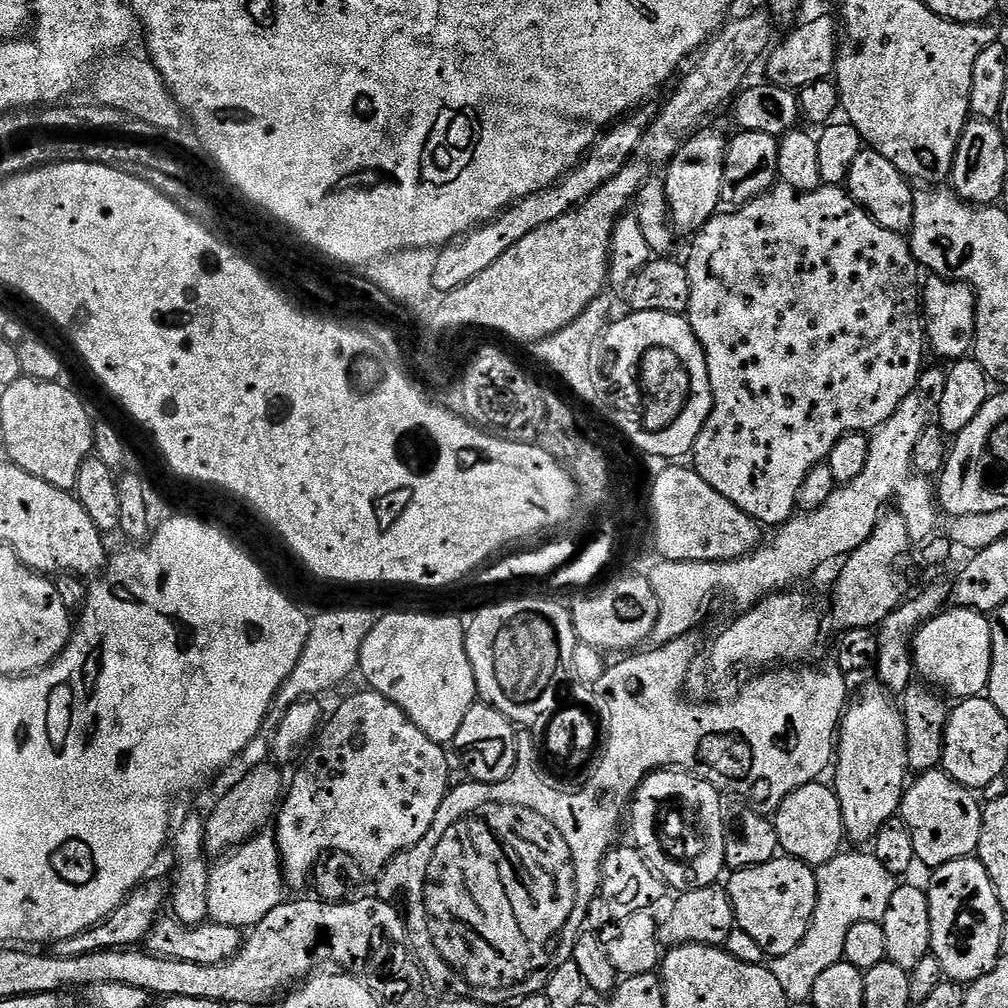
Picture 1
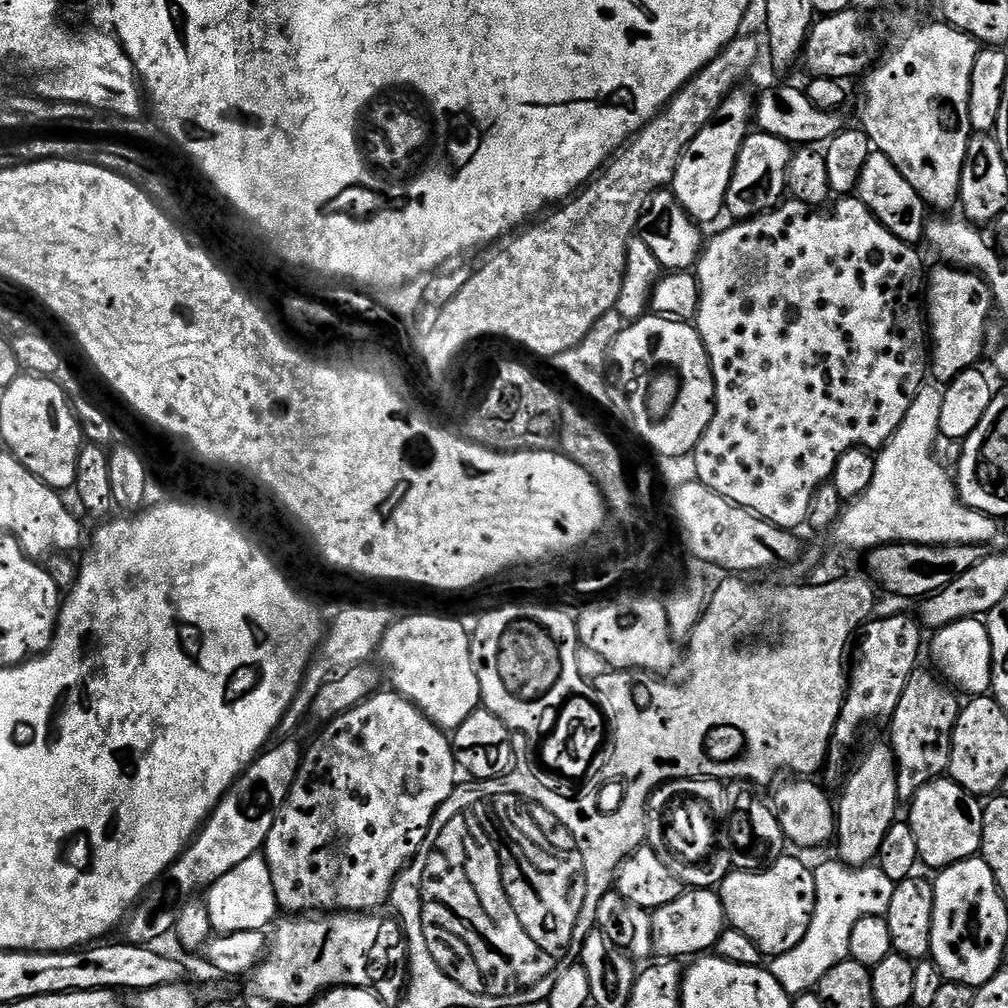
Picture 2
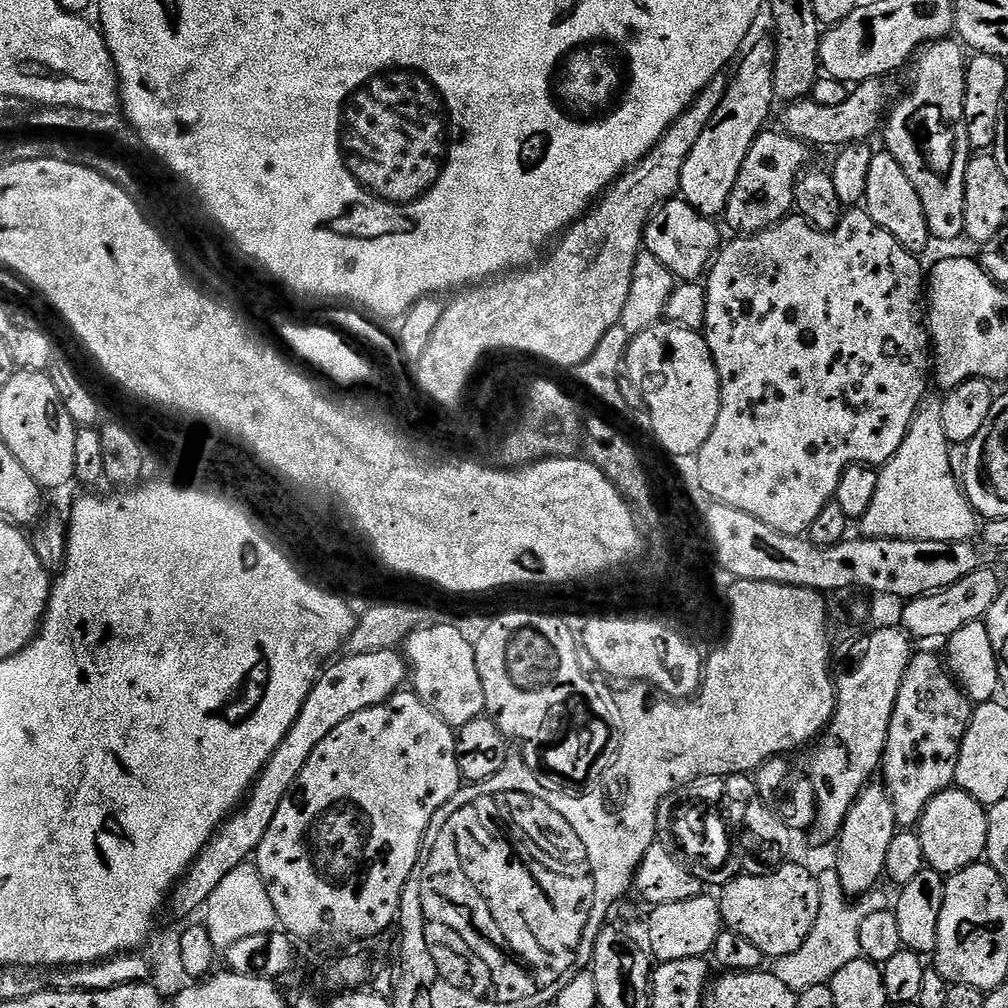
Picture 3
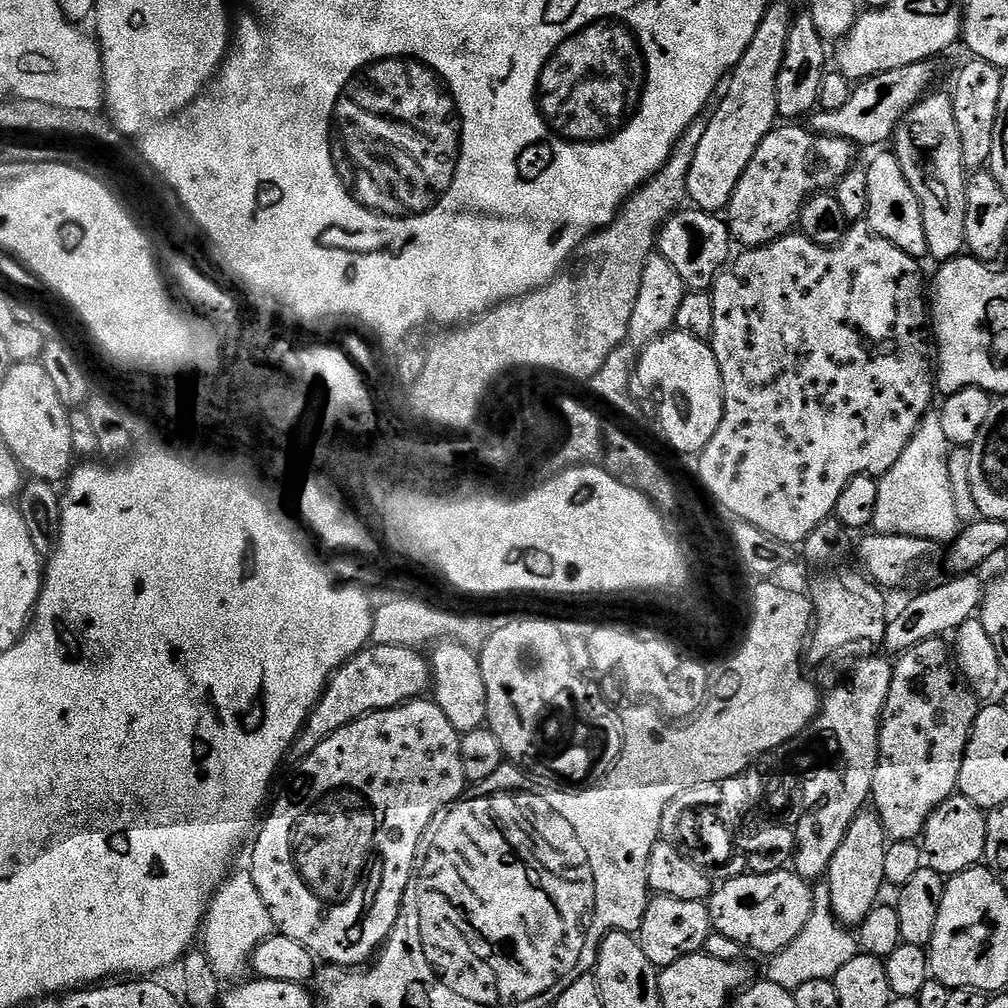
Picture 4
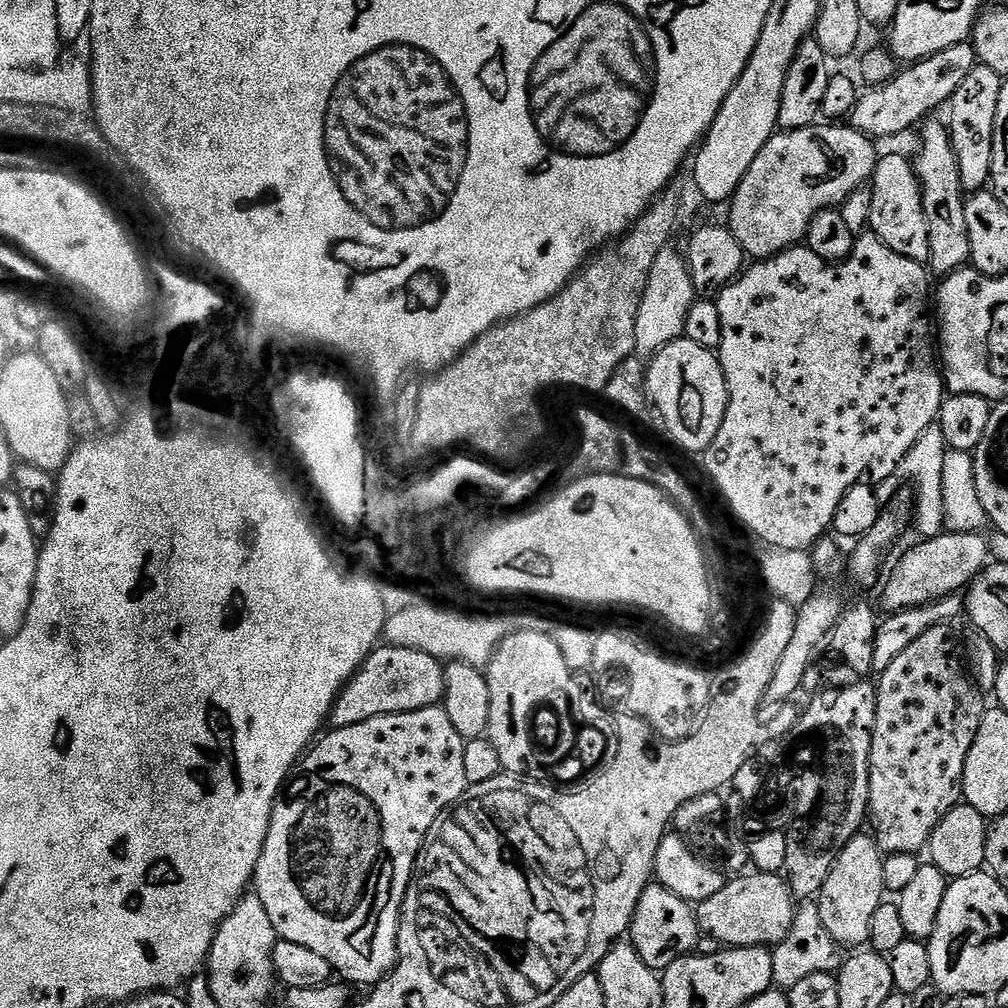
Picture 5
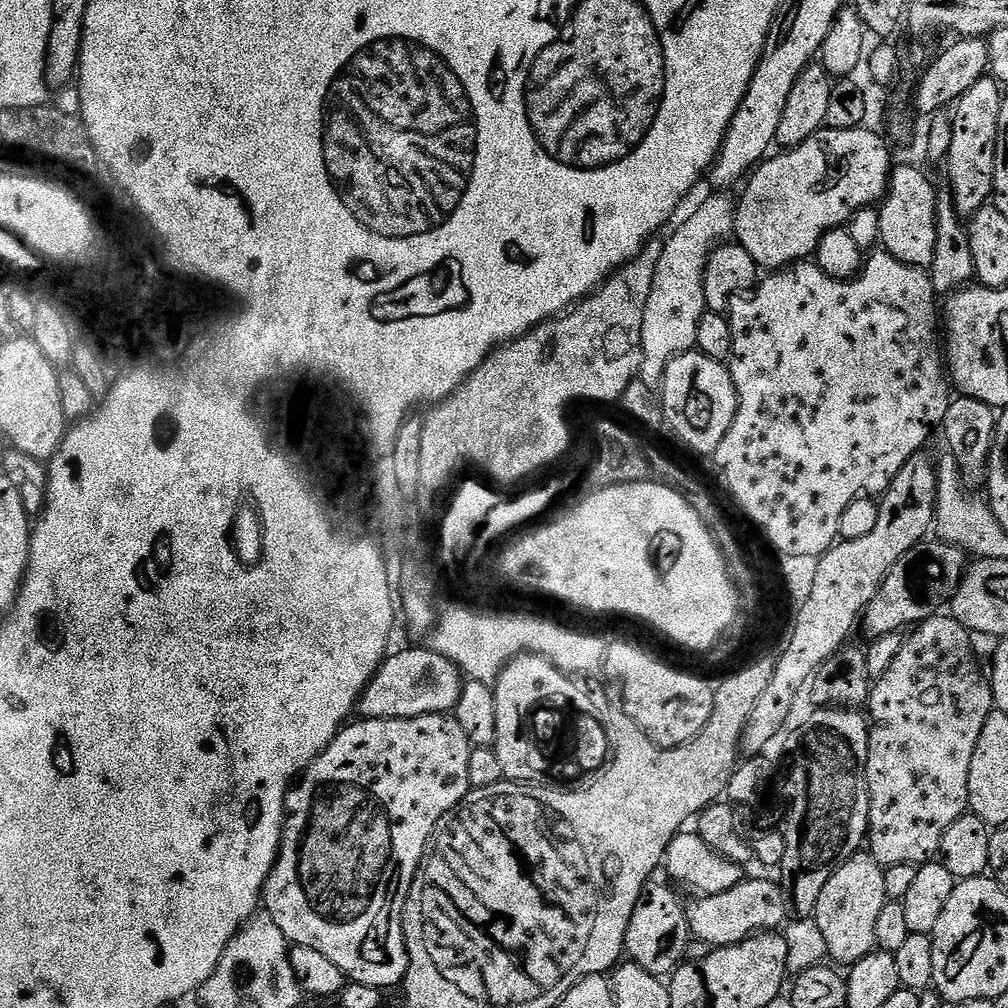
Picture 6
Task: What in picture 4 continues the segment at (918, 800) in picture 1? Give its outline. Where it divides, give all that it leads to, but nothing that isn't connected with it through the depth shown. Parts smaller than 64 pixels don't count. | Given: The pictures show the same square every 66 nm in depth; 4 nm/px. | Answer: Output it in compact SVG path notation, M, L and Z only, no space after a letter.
M951 796L934 810L934 814L930 814L924 827L922 847L927 867L945 878L957 876L967 868L975 868L984 860L987 837L987 815L964 796Z

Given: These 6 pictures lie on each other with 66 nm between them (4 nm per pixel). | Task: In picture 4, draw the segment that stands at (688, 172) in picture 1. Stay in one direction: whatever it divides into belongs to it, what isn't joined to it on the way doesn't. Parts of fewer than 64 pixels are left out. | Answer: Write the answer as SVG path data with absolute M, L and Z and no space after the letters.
M769 3L768 13L754 34L754 42L746 46L746 54L742 54L727 77L724 97L722 92L720 105L719 100L715 105L716 113L707 117L706 135L698 142L698 154L694 154L694 166L690 166L688 179L687 199L693 200L699 211L720 214L727 209L738 178L742 178L746 166L750 166L750 158L754 158L754 150L758 150L762 138L777 127L778 74L782 70L793 19L794 12L786 5Z

